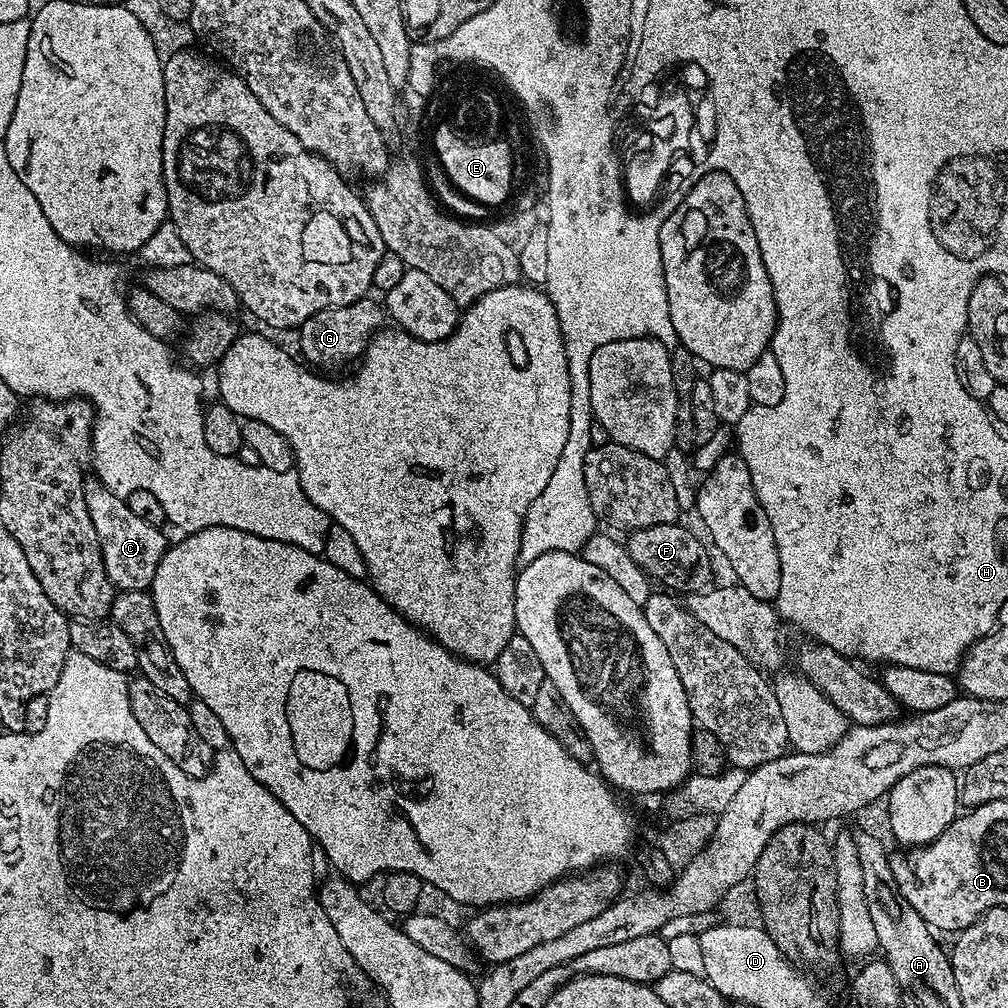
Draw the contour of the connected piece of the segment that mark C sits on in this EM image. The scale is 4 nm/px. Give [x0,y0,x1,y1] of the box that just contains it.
[85,478,170,592]

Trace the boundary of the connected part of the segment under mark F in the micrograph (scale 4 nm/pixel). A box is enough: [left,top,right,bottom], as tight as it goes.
[625,523,710,592]

